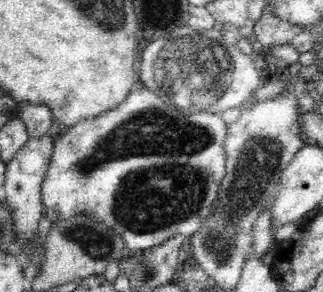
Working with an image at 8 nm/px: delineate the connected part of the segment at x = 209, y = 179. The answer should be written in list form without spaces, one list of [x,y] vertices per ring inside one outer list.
[[[145,86],[139,91],[131,91],[123,99],[123,103],[117,105],[115,109],[109,109],[109,111],[105,111],[97,117],[91,117],[91,119],[83,119],[83,121],[79,121],[55,139],[49,167],[44,180],[41,182],[42,212],[52,226],[58,218],[69,219],[69,217],[78,214],[90,217],[91,220],[102,223],[105,227],[120,235],[128,247],[129,254],[149,252],[149,249],[161,245],[176,233],[191,237],[203,225],[203,222],[210,218],[211,207],[217,203],[217,190],[225,173],[224,141],[227,132],[228,125],[221,118],[221,114],[215,114],[211,111],[187,112],[178,109]]]

